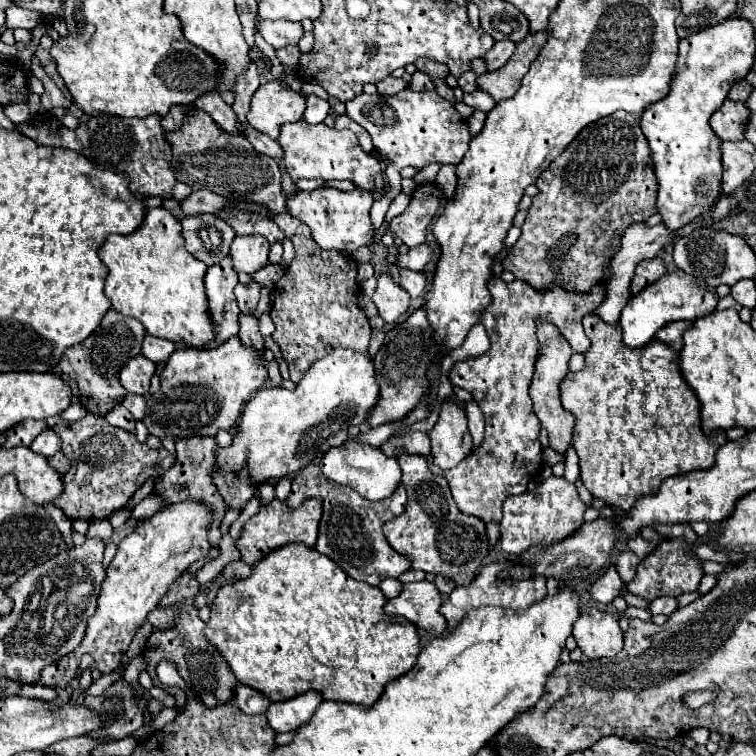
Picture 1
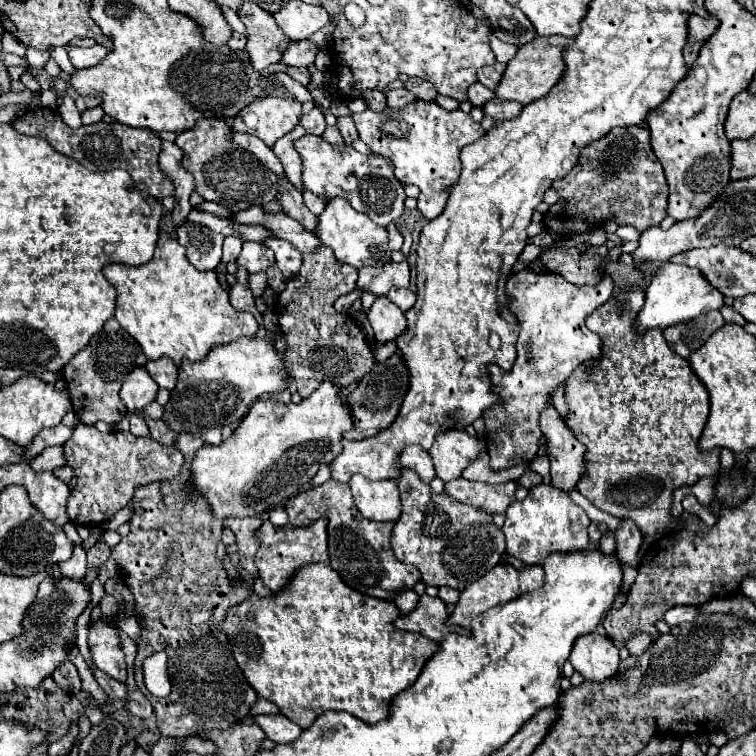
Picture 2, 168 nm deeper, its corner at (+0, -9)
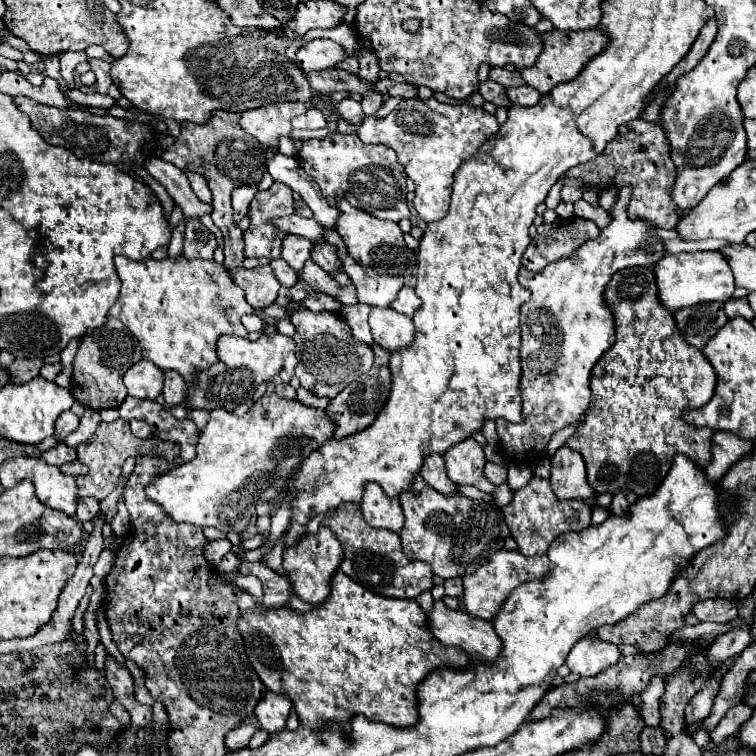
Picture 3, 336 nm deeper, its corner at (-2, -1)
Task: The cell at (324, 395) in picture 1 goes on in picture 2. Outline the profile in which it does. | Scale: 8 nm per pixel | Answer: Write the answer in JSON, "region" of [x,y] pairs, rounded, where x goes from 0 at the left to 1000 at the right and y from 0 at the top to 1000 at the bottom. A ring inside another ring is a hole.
{"region":[[[431,505],[397,534],[339,529],[328,550],[317,558],[317,563],[307,571],[304,579],[294,582],[288,590],[270,587],[259,598],[249,632],[251,646],[270,656],[270,661],[280,672],[280,680],[291,688],[344,683],[347,677],[357,675],[357,669],[370,669],[376,661],[392,656],[394,651],[399,651],[399,643],[405,643],[418,630],[423,614],[439,611],[452,598],[452,574],[466,569],[463,540],[458,540],[458,532],[444,529],[447,519],[450,513]]]}

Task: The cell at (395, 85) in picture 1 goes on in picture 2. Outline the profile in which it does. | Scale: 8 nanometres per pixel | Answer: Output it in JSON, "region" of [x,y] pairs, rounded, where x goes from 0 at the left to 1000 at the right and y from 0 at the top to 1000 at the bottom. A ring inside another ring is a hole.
{"region":[[[503,119],[479,122],[479,130],[484,132],[487,143],[495,146],[495,148],[505,148],[505,146],[511,143],[511,127],[508,127],[508,122],[503,122]]]}

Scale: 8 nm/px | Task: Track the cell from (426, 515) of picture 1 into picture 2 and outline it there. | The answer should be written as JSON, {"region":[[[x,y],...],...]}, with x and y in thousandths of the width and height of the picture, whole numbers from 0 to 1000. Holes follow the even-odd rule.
{"region":[[[532,619],[526,648],[532,683],[519,701],[519,728],[529,743],[545,746],[558,757],[561,772],[611,780],[664,741],[667,706],[653,693],[648,677],[616,669],[593,653],[574,653],[571,646],[558,640],[553,627],[540,619]]]}

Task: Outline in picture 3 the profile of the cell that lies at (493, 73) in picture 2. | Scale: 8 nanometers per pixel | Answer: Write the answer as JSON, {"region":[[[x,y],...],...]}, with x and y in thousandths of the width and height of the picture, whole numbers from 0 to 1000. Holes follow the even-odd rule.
{"region":[[[651,87],[648,90],[648,106],[659,108],[659,111],[664,111],[669,116],[675,116],[675,114],[690,114],[693,111],[685,95],[675,95],[675,93],[661,90],[661,87]]]}

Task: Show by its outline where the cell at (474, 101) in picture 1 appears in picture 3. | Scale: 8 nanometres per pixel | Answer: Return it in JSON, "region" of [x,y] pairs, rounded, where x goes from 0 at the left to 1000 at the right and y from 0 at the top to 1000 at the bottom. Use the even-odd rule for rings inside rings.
{"region":[[[701,114],[669,116],[669,127],[677,140],[706,140],[714,132],[714,122]]]}

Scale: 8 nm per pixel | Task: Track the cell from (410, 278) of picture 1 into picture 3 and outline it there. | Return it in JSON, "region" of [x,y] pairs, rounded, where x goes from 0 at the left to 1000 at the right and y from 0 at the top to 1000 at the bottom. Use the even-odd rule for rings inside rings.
{"region":[[[534,378],[534,381],[526,386],[524,397],[516,402],[516,407],[521,407],[524,413],[532,413],[532,415],[537,415],[537,418],[545,418],[553,405],[556,405],[556,394],[550,392],[548,381],[542,381],[542,378]]]}

